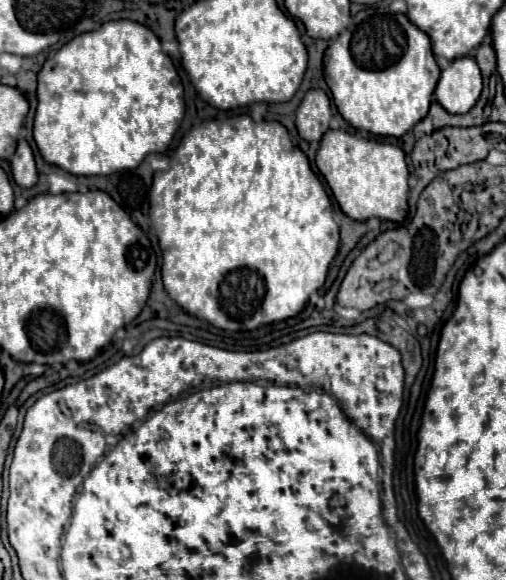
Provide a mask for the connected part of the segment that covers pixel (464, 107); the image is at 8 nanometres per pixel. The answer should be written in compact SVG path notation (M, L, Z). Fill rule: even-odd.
M463 56L453 60L443 72L435 88L437 102L451 114L469 112L483 90L483 80L475 58Z

